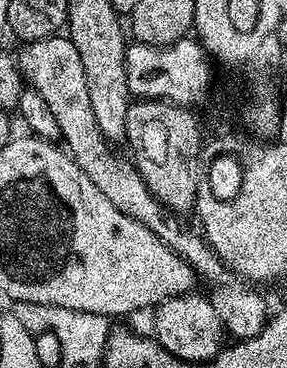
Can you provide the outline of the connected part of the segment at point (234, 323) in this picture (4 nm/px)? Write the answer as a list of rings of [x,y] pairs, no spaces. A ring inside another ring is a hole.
[[[54,36],[22,45],[20,48],[21,54],[16,55],[16,60],[22,79],[35,92],[39,92],[39,96],[43,96],[43,100],[51,108],[51,116],[55,116],[59,124],[61,138],[68,153],[73,155],[91,184],[95,184],[95,188],[99,188],[99,192],[103,192],[103,196],[107,196],[107,200],[111,200],[111,204],[115,204],[119,212],[151,228],[151,232],[155,232],[155,236],[163,240],[167,249],[176,252],[192,268],[198,279],[209,285],[209,303],[219,315],[226,335],[244,340],[259,334],[271,317],[271,310],[265,307],[264,296],[257,291],[260,289],[234,274],[196,229],[188,230],[181,223],[184,221],[149,191],[143,176],[128,157],[120,158],[109,151],[112,150],[110,143],[106,142],[99,124],[95,122],[95,112],[91,112],[91,96],[87,96],[87,76],[83,72],[83,60],[79,60],[79,52],[71,39],[68,36]]]

